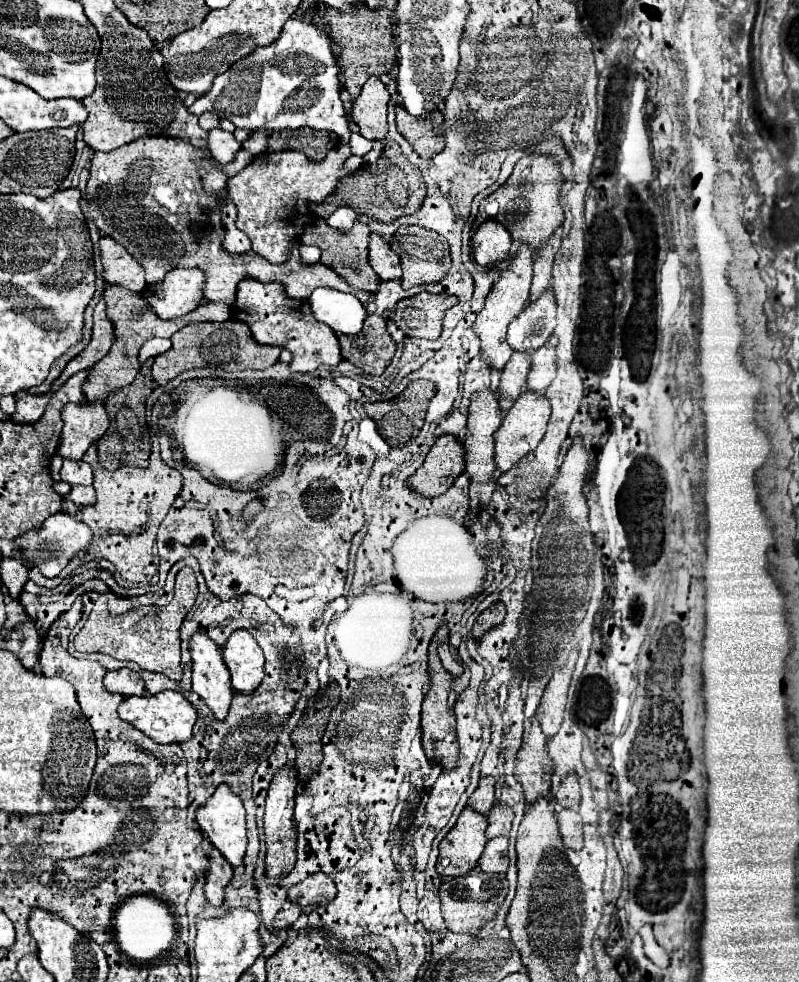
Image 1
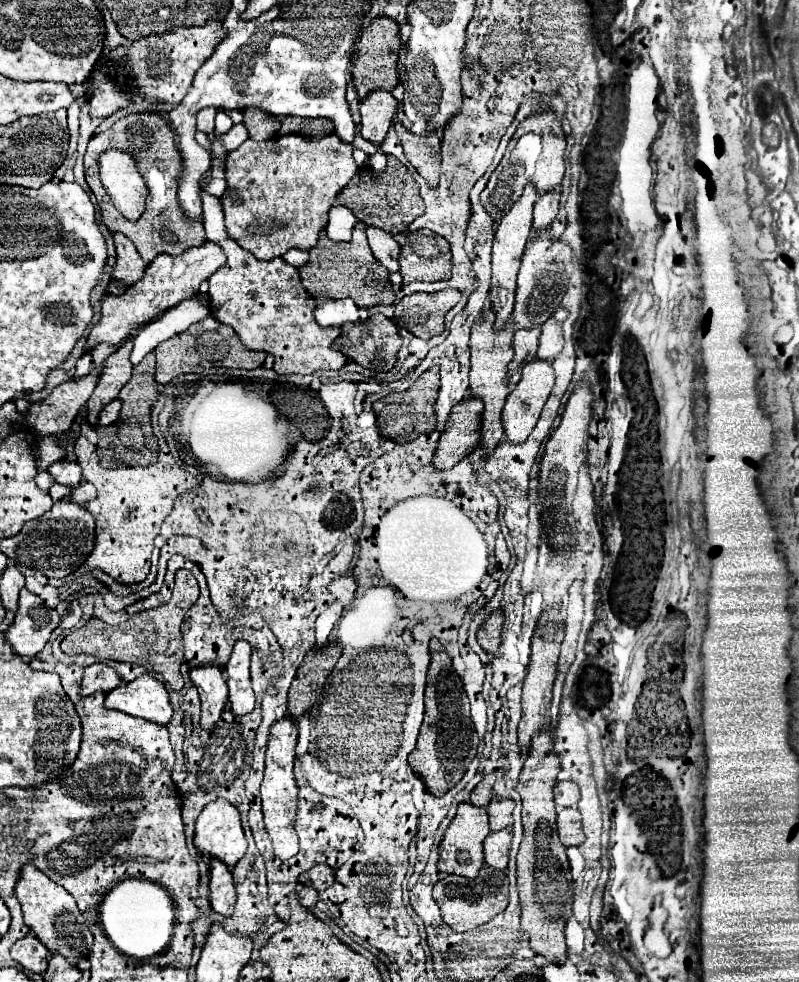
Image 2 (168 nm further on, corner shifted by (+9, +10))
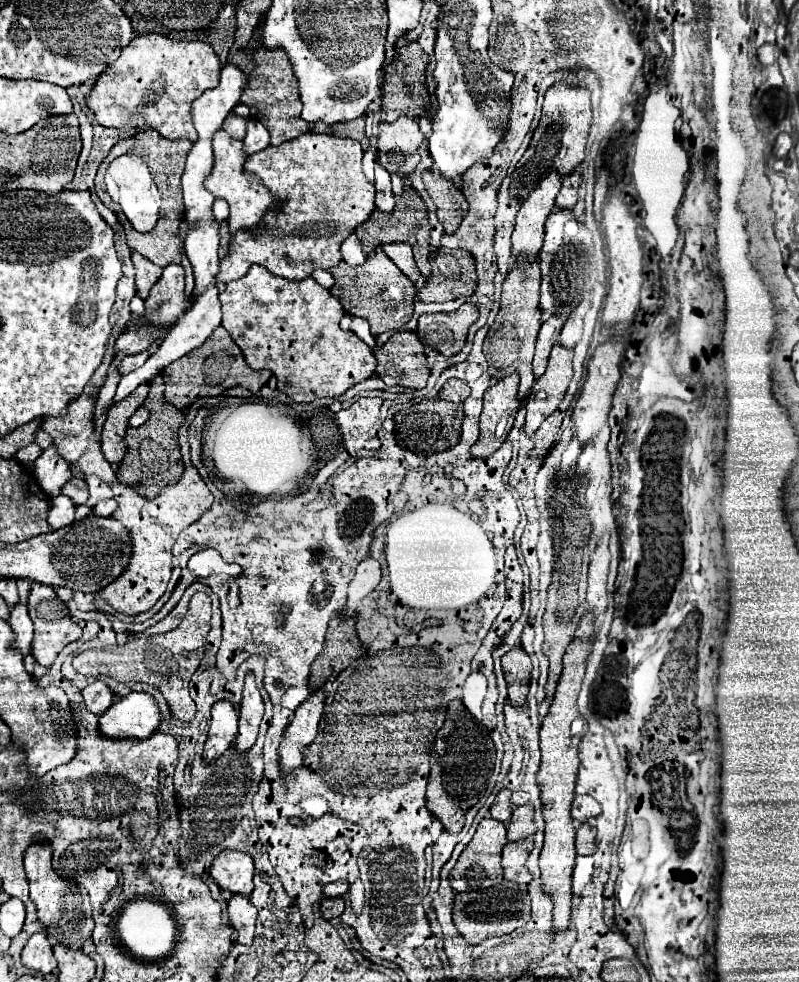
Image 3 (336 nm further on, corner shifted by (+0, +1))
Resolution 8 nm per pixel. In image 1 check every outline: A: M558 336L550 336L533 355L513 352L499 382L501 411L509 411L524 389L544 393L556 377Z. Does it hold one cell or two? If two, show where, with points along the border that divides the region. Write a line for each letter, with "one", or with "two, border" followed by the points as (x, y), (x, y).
A: two, border (532, 355), (531, 367), (526, 375), (525, 387)

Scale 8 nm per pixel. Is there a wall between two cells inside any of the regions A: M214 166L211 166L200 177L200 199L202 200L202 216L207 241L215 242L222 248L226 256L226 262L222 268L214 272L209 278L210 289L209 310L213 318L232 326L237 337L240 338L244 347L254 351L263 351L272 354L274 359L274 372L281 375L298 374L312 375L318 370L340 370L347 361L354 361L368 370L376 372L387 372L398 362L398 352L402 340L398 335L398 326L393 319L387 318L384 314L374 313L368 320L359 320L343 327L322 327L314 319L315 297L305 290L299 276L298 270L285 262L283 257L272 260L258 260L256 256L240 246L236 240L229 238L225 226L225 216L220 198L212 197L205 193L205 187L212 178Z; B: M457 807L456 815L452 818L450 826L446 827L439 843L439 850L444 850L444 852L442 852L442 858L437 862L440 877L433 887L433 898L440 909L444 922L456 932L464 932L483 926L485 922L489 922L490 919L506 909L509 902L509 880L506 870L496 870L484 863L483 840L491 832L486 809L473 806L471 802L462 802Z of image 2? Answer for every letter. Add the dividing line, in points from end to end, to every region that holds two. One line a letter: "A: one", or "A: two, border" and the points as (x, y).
A: two, border (341, 327), (339, 335), (334, 340), (334, 344), (347, 360)
B: two, border (483, 862), (473, 878), (456, 873), (443, 872), (440, 874)

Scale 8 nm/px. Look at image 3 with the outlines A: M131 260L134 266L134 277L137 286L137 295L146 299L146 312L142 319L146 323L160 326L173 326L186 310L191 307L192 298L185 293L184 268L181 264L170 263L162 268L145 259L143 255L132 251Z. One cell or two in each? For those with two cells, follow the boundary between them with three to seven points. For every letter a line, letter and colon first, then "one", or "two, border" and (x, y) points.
A: two, border (163, 268), (154, 283), (146, 298)

